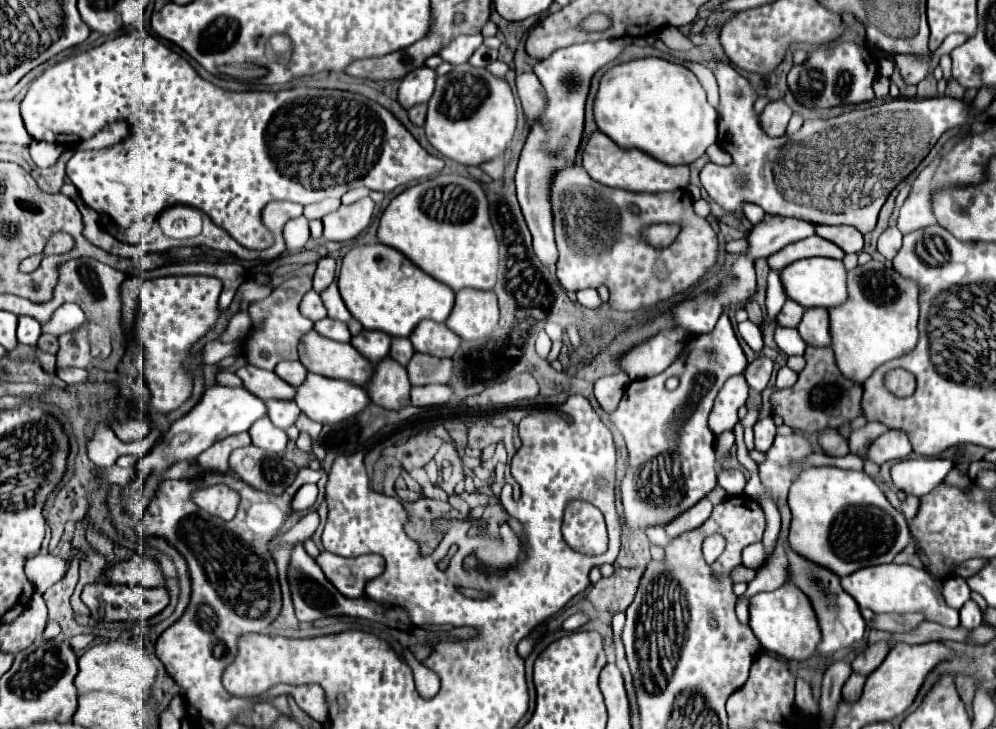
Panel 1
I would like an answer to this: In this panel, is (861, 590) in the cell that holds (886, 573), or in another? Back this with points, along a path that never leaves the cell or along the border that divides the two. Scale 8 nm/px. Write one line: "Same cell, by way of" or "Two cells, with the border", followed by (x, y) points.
Same cell, by way of (873, 586)

